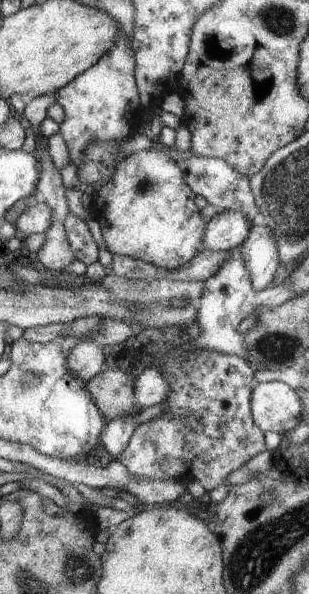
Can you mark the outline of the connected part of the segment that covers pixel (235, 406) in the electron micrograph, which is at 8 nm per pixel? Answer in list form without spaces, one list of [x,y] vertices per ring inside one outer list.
[[[184,341],[171,352],[166,352],[165,356],[154,358],[151,366],[162,368],[162,374],[170,386],[170,392],[163,401],[170,412],[144,422],[134,430],[129,444],[117,459],[130,474],[136,478],[148,478],[150,482],[176,478],[187,484],[195,479],[208,492],[224,484],[228,485],[226,478],[231,472],[239,470],[267,450],[264,433],[254,423],[251,414],[252,392],[259,383],[254,377],[256,369],[246,360],[214,350],[192,350]]]

